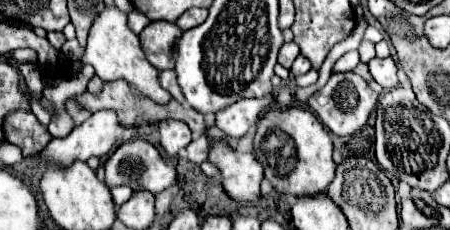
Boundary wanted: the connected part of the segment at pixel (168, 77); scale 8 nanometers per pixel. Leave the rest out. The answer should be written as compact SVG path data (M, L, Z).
M161 70L161 72L159 72L159 84L161 84L165 90L169 90L171 96L173 96L177 102L183 102L183 94L181 94L181 90L179 90L179 86L177 86L177 80L175 80L173 70Z

